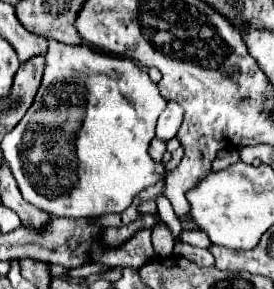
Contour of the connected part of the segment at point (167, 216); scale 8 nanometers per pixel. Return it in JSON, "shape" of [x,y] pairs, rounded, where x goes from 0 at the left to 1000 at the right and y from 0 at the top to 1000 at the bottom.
{"shape":[[[599,682],[599,702],[569,702],[569,709],[584,754],[624,796],[639,827],[650,827],[657,799],[664,796],[661,768],[642,747],[617,692]]]}

